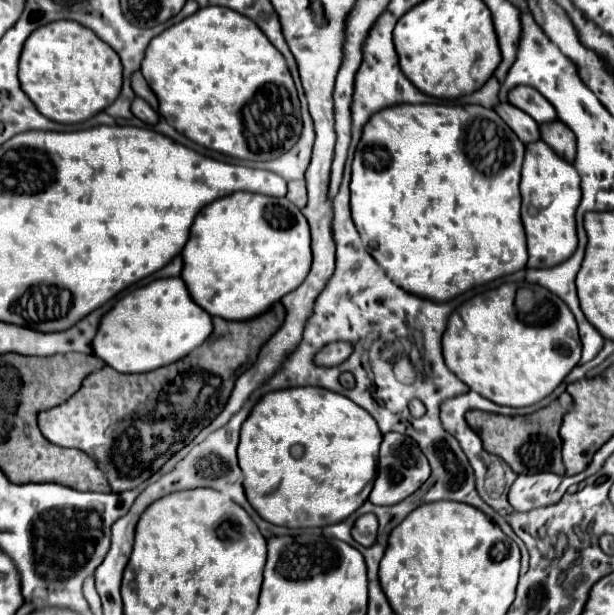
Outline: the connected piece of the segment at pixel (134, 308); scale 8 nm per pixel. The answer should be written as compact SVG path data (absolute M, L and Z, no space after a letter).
M159 278L127 292L101 318L93 338L93 354L117 372L151 372L177 362L211 334L211 316L199 308L181 278Z

